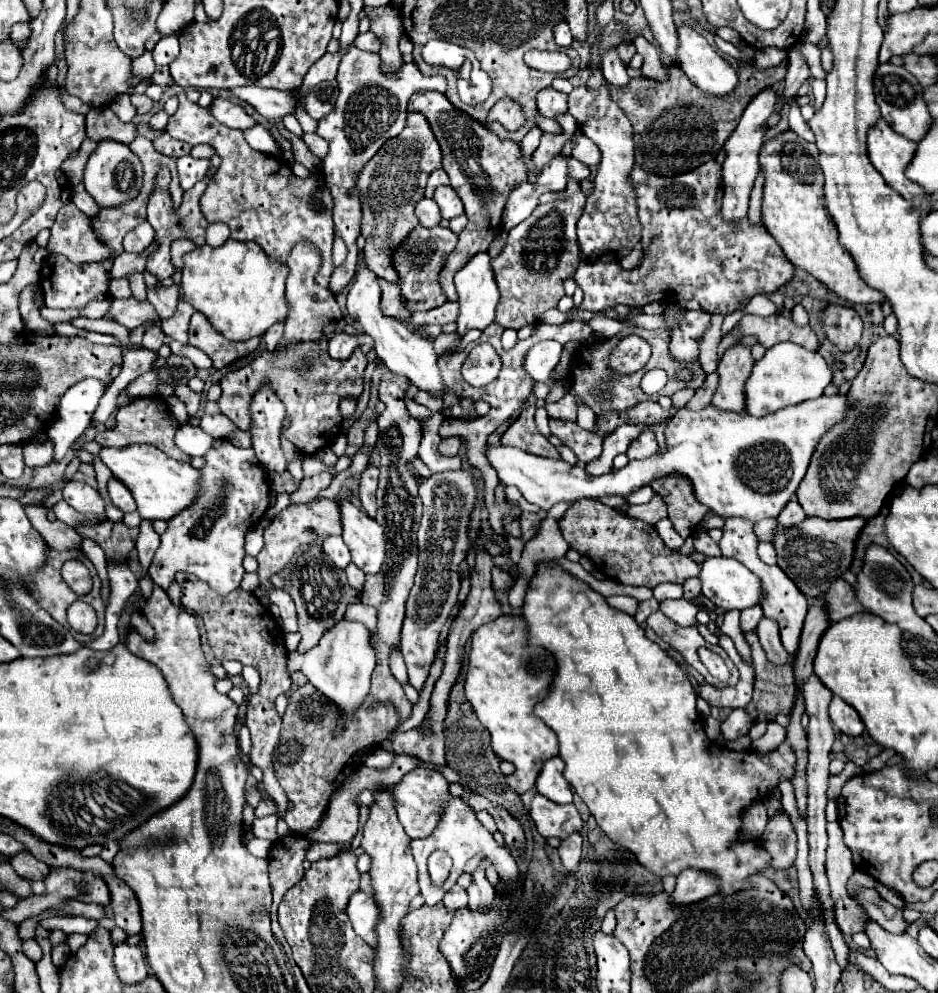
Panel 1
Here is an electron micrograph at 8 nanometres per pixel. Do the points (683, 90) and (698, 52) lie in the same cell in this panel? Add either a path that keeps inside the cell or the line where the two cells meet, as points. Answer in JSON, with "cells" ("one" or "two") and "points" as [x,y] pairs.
{"cells":"two","points":[[675,64],[683,70],[687,78],[695,86],[717,96],[730,94],[734,90],[738,82],[736,68]]}

